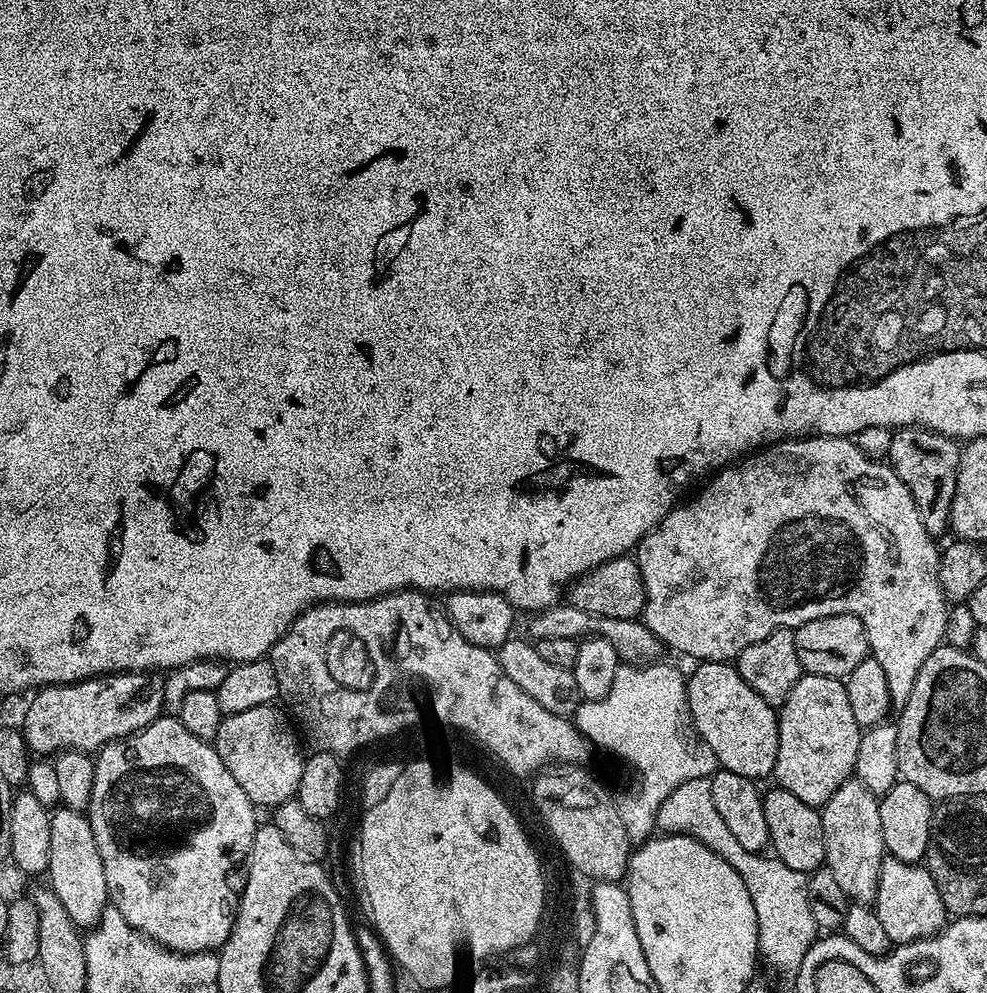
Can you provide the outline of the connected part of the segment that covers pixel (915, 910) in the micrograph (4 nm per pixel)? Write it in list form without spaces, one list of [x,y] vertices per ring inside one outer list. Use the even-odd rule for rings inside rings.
[[[885,855],[874,907],[893,945],[929,939],[946,924],[944,899],[938,894],[938,886],[923,863],[911,864]]]

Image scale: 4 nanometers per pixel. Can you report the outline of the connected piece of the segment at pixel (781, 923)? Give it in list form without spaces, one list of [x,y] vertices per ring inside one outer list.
[[[707,779],[682,782],[676,790],[667,795],[666,800],[658,807],[656,828],[664,834],[687,834],[695,836],[714,854],[718,854],[746,882],[750,898],[754,902],[754,914],[758,918],[758,952],[776,972],[794,974],[802,966],[802,958],[818,938],[818,929],[814,914],[810,914],[810,902],[806,894],[809,873],[790,870],[786,862],[768,854],[742,850],[734,842],[734,834],[718,818],[714,806],[712,785]]]

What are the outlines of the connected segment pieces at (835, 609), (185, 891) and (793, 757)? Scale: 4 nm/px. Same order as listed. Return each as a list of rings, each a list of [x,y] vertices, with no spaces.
[[[805,436],[773,442],[763,450],[753,451],[735,466],[719,469],[708,482],[693,500],[673,506],[666,518],[662,518],[660,525],[651,528],[634,549],[634,559],[640,568],[646,590],[642,623],[660,639],[661,645],[665,649],[673,648],[684,656],[693,656],[696,662],[732,662],[742,654],[742,650],[746,650],[746,646],[762,642],[762,638],[769,636],[776,628],[795,630],[814,618],[850,614],[862,622],[868,635],[871,659],[876,660],[886,673],[893,709],[904,708],[906,698],[910,698],[910,690],[914,690],[914,678],[918,678],[918,670],[922,670],[926,658],[930,658],[930,654],[941,647],[950,604],[938,578],[941,549],[922,522],[914,494],[910,494],[906,482],[898,478],[891,464],[869,456],[857,446],[855,439],[847,436]]]
[[[161,715],[160,719],[147,724],[142,731],[134,732],[123,740],[110,741],[95,753],[94,759],[94,794],[90,794],[86,815],[94,830],[94,842],[98,842],[98,854],[102,854],[102,870],[106,870],[106,886],[111,907],[116,908],[118,914],[126,918],[126,922],[130,922],[134,932],[141,932],[172,952],[210,952],[223,948],[232,932],[232,921],[238,907],[238,896],[235,891],[232,893],[228,875],[235,870],[236,864],[245,863],[252,850],[252,839],[258,827],[257,805],[253,804],[246,790],[238,786],[234,774],[226,770],[226,762],[218,758],[215,747],[202,738],[194,738],[194,734],[190,734],[190,730],[186,730],[186,726],[182,726],[182,722],[175,715]]]
[[[801,675],[799,682],[790,690],[790,698],[778,709],[778,758],[774,780],[779,787],[790,790],[802,798],[811,808],[819,809],[856,771],[858,746],[862,729],[850,710],[850,698],[846,694],[846,683],[834,676]]]

